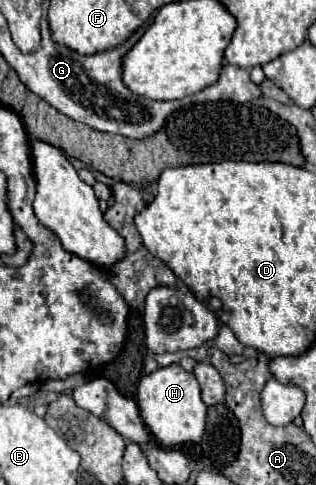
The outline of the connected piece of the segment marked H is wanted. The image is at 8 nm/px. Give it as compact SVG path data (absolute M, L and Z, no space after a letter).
M179 364L157 368L155 372L143 376L137 388L137 406L147 430L161 446L199 442L203 436L207 406L201 400L199 382Z

